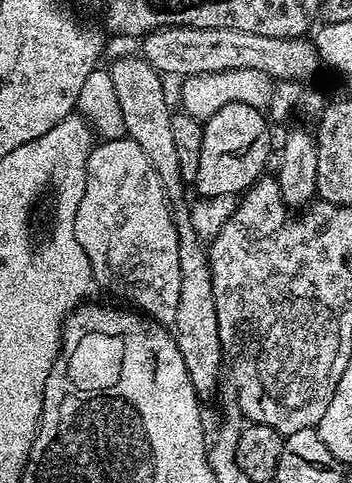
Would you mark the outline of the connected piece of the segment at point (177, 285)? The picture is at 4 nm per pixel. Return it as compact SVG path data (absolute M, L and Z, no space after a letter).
M130 139L100 140L88 153L85 195L81 195L81 205L77 207L73 231L89 259L96 286L104 285L116 302L126 303L160 323L173 321L181 288L177 231L162 183L137 143Z

